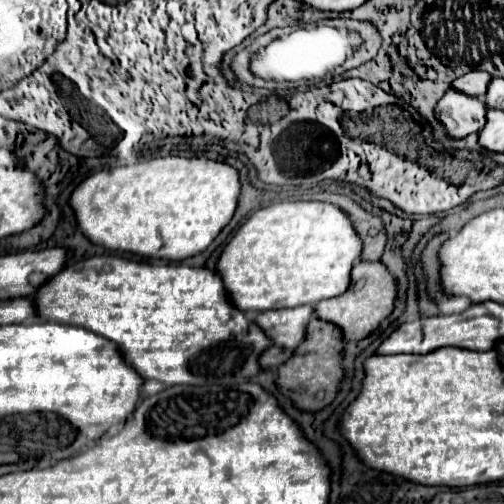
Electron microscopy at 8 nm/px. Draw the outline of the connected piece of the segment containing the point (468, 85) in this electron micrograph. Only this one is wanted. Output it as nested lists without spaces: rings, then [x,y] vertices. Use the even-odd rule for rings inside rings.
[[[473,70],[473,72],[467,72],[467,74],[459,76],[459,78],[453,82],[453,88],[461,90],[461,92],[465,92],[465,94],[469,94],[469,96],[481,98],[481,96],[485,94],[491,78],[493,78],[491,74],[485,74],[485,72],[481,72],[481,70],[479,70],[479,72]]]

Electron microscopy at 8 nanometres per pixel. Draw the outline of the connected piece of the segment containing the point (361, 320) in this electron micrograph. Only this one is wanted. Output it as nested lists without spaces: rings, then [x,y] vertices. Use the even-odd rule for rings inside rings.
[[[357,262],[351,272],[351,286],[345,294],[321,300],[315,306],[315,312],[319,318],[329,320],[337,326],[341,326],[343,336],[347,340],[361,340],[369,336],[373,330],[379,328],[379,324],[393,312],[397,300],[397,278],[389,272],[389,268],[383,262]]]

